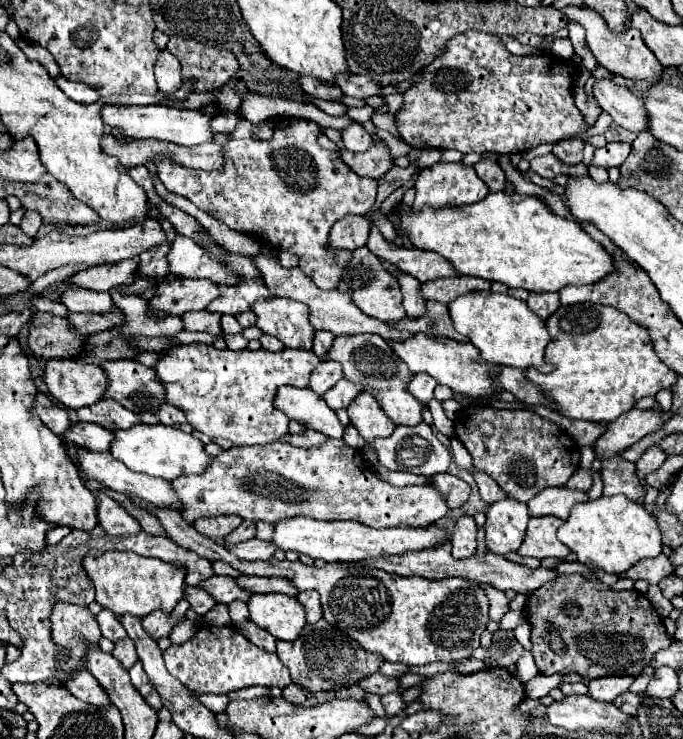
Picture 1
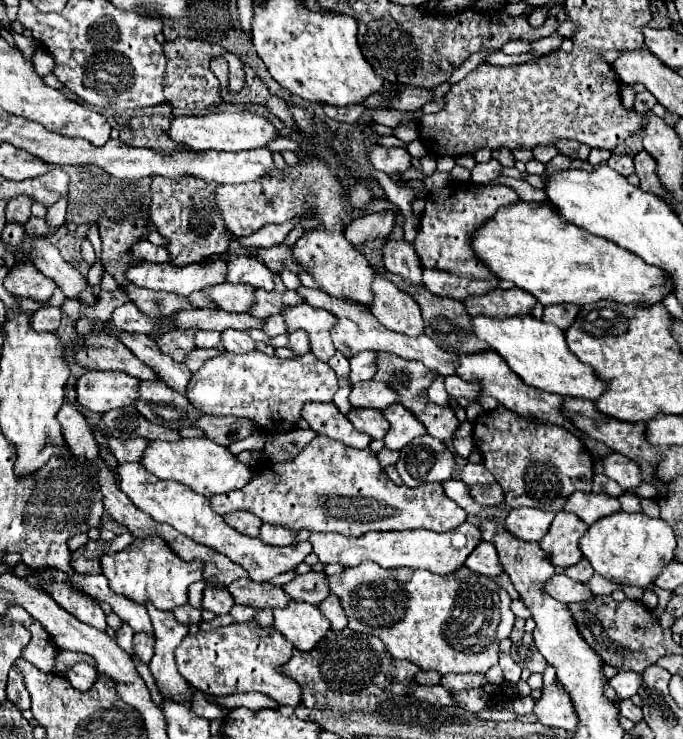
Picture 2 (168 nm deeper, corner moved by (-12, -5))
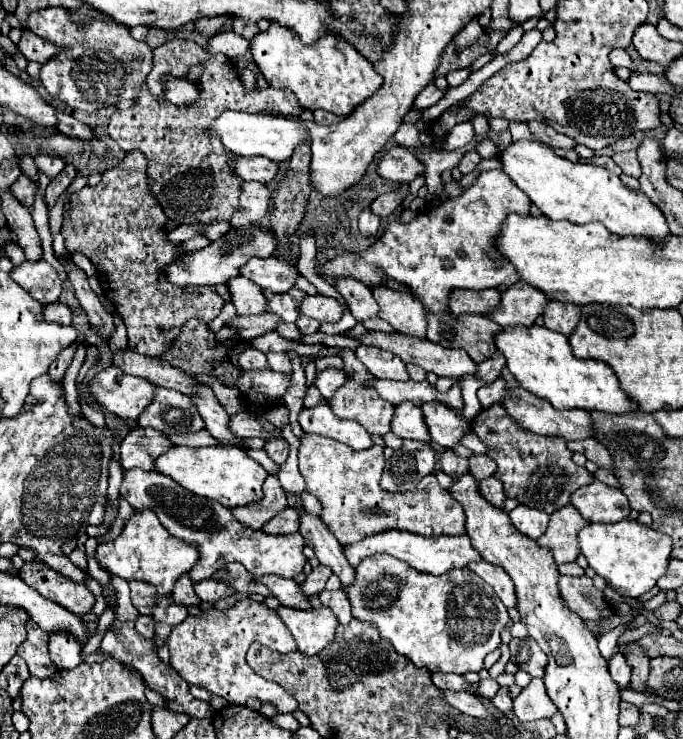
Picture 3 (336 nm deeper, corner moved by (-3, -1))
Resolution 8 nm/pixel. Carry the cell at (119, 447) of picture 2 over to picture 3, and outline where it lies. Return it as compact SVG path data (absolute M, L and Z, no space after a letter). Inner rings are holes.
M137 427L135 431L129 431L127 437L121 441L119 461L121 461L123 469L139 467L145 471L153 471L155 459L169 447L171 447L171 443L165 439L165 435L161 431Z

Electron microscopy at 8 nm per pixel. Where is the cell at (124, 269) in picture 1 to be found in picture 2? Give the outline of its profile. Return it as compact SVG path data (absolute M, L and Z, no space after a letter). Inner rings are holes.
M202 259L200 263L192 263L188 267L172 267L172 263L138 263L128 267L126 277L138 287L190 295L194 291L202 291L204 287L224 283L226 263L224 259L216 259L216 263Z

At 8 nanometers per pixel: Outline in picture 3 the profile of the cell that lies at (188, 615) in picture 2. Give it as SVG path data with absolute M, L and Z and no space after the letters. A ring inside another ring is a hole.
M183 575L183 579L179 579L179 583L175 583L175 589L173 589L171 597L177 605L183 605L183 607L199 605L199 597L195 595L193 583L187 579L187 575Z

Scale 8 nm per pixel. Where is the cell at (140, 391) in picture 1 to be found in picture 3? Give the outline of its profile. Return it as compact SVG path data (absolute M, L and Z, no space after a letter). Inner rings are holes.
M155 387L153 401L137 421L141 427L153 427L163 433L191 433L205 427L187 395L163 387Z

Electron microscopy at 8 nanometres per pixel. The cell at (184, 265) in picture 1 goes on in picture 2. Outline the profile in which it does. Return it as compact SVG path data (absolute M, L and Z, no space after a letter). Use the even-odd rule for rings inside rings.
M250 255L228 257L228 279L230 283L250 283L258 289L274 289L274 273L266 267L262 259Z

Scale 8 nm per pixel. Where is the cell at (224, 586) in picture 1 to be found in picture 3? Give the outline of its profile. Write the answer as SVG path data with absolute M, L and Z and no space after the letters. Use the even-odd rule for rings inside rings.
M265 575L263 579L253 579L253 581L265 585L283 607L293 607L293 609L309 607L309 601L303 597L303 593L299 591L299 587L293 579L283 579L279 575Z

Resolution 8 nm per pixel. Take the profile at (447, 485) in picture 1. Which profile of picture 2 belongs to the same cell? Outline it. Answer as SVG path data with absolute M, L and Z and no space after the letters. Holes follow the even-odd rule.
M494 483L494 485L474 485L474 487L470 487L470 495L480 505L504 503L504 491L498 483Z

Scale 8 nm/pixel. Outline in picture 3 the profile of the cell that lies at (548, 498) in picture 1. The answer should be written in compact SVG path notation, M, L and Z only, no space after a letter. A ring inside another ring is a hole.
M597 479L591 485L577 489L571 495L571 505L581 513L583 519L601 523L623 521L631 511L623 491L609 487Z

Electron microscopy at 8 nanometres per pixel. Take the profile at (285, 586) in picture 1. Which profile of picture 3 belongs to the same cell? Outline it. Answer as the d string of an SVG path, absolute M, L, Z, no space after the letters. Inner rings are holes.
M319 565L305 577L303 583L299 583L299 589L303 591L305 597L313 597L313 595L317 595L325 589L325 583L327 583L329 575L331 575L331 569L325 567L325 565Z

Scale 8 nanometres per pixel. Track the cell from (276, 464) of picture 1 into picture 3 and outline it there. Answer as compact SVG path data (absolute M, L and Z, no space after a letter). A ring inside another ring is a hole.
M309 433L301 437L299 471L305 479L305 491L313 493L321 501L321 521L339 539L339 543L355 543L359 539L365 539L367 535L387 529L411 531L425 537L443 533L461 535L461 531L465 531L463 509L449 491L439 487L433 473L423 477L413 491L389 493L381 487L383 465L385 461L381 445L355 451L327 437Z

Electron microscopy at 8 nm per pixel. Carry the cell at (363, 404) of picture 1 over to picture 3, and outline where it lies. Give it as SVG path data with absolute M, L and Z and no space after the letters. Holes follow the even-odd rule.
M399 403L395 405L395 413L391 419L391 431L401 439L417 439L429 441L429 431L423 421L423 413L413 403Z

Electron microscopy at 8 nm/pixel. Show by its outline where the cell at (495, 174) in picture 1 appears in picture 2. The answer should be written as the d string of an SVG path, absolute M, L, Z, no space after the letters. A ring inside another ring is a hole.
M490 159L486 163L476 163L476 167L472 169L472 181L486 185L500 177L500 169L502 169L502 165L496 159Z

